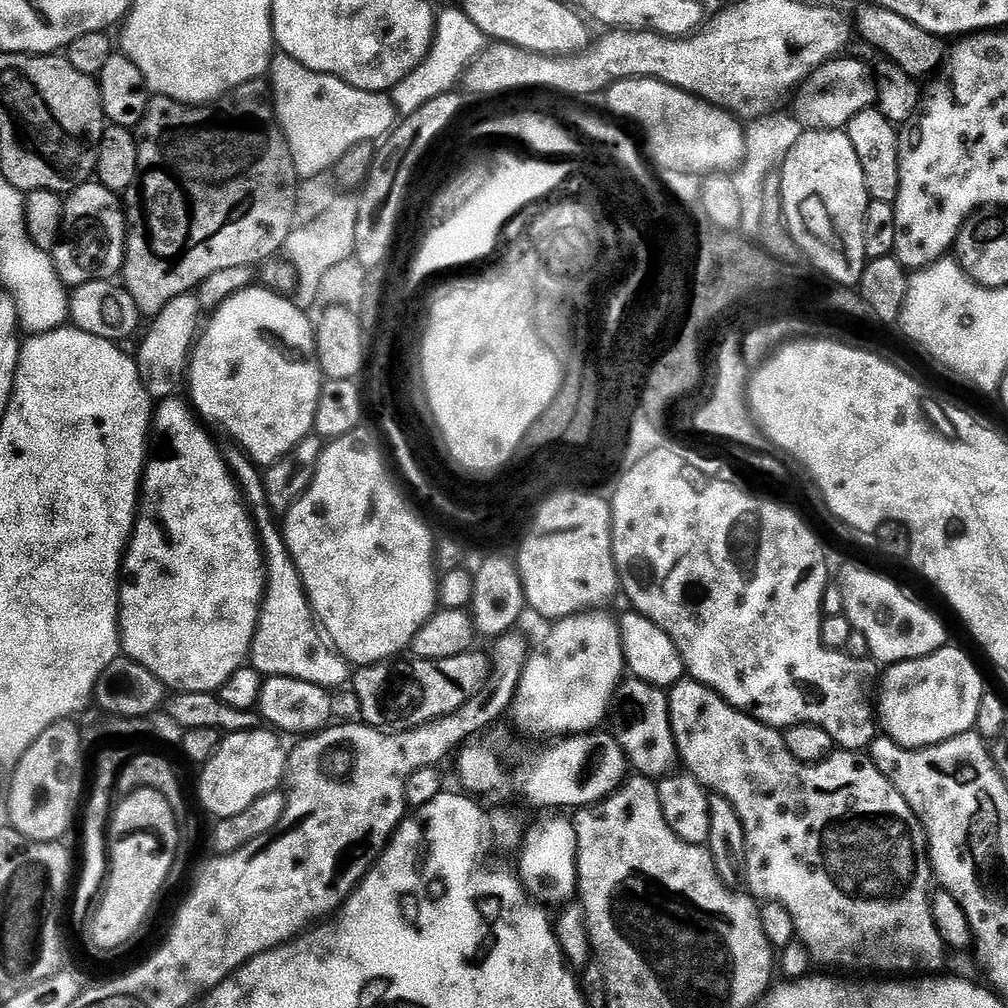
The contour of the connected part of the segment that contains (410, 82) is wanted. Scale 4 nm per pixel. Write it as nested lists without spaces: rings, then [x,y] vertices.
[[[459,7],[448,8],[436,17],[436,30],[432,38],[432,46],[424,56],[424,60],[412,72],[392,88],[390,99],[392,107],[401,117],[413,116],[419,108],[426,106],[434,98],[444,92],[451,92],[461,83],[468,71],[469,64],[484,51],[486,38],[474,22]]]

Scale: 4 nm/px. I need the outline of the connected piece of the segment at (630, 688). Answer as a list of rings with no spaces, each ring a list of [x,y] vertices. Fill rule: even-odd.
[[[635,678],[616,684],[608,705],[607,719],[612,720],[611,735],[614,743],[624,752],[624,759],[632,764],[637,773],[649,778],[661,777],[672,762],[677,759],[676,739],[672,737],[672,723],[668,713],[668,692],[655,688]]]

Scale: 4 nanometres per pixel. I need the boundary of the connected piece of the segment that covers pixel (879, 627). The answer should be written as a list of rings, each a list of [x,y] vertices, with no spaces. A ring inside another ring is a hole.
[[[848,564],[840,572],[844,615],[853,629],[862,632],[869,647],[868,655],[877,665],[910,662],[934,654],[949,643],[948,628],[928,608],[907,596],[888,576],[879,576],[868,568]]]

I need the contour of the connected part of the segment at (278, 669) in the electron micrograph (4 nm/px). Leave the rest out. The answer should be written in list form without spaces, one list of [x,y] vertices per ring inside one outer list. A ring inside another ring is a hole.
[[[261,506],[254,512],[254,528],[266,561],[266,587],[263,604],[256,621],[256,632],[252,635],[250,664],[265,677],[289,676],[302,682],[314,682],[329,690],[336,690],[339,684],[347,685],[350,680],[350,665],[329,641],[322,635],[312,609],[307,605],[308,595],[296,569],[288,547],[284,545],[281,529],[274,521],[273,513]],[[301,604],[301,608],[296,608]]]

